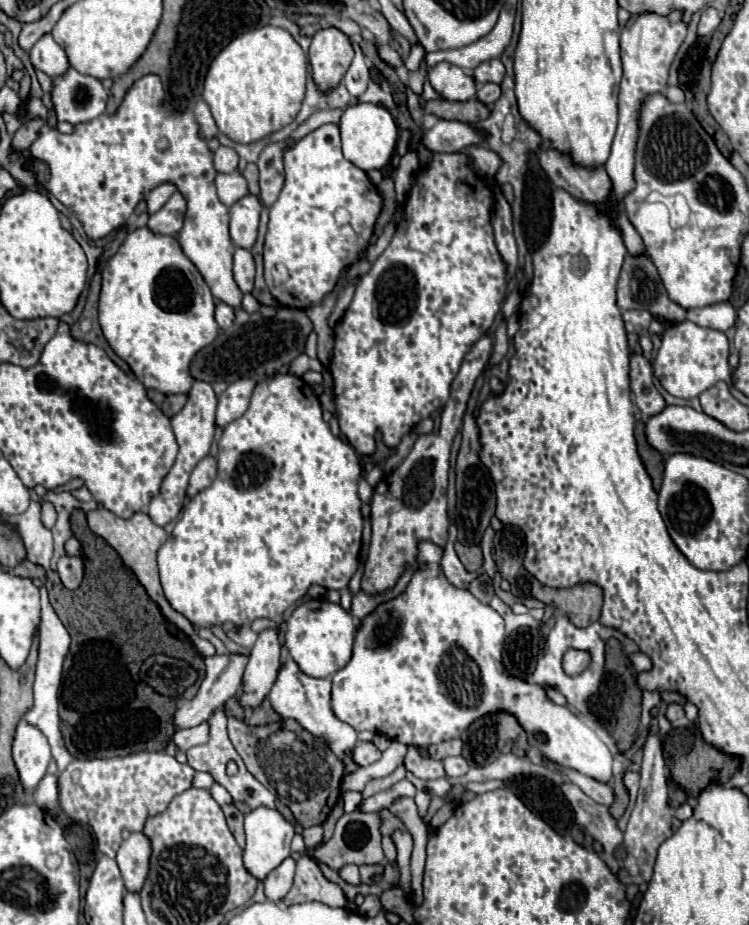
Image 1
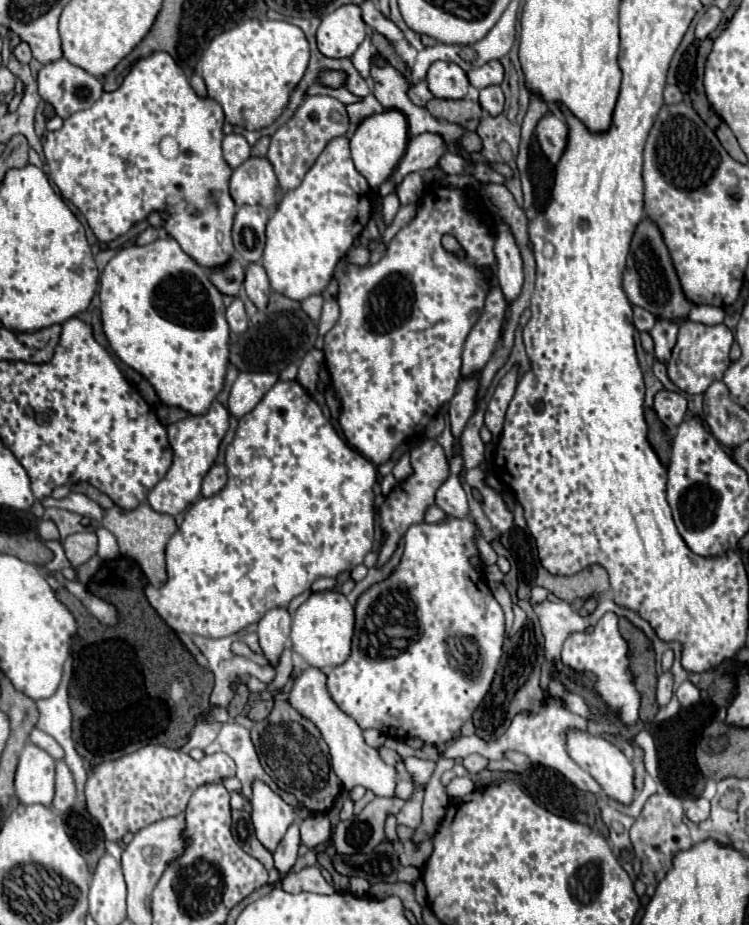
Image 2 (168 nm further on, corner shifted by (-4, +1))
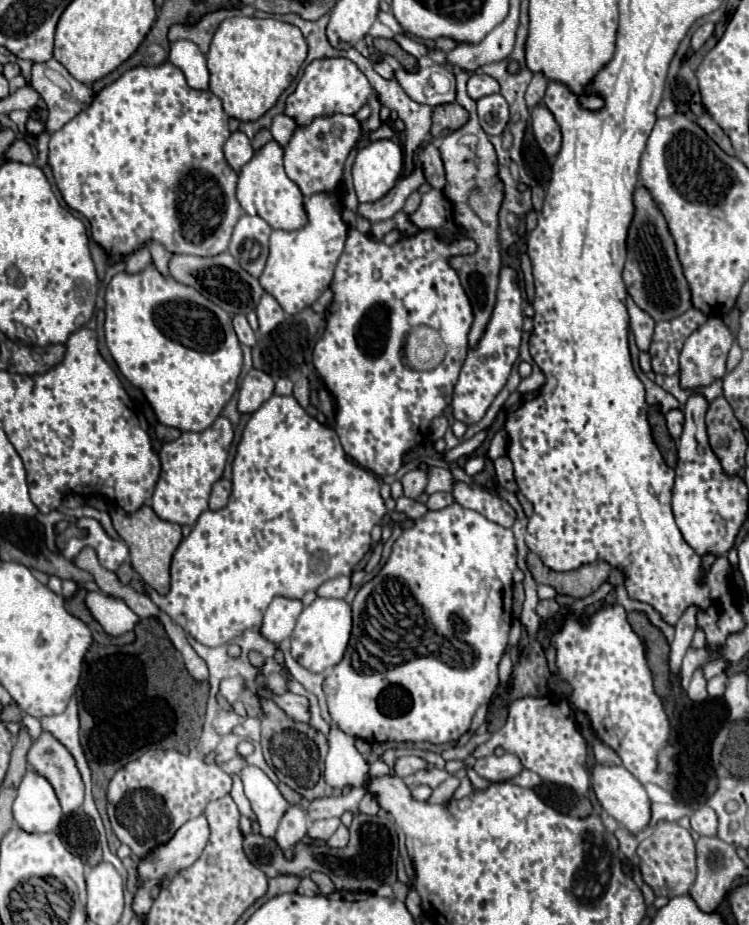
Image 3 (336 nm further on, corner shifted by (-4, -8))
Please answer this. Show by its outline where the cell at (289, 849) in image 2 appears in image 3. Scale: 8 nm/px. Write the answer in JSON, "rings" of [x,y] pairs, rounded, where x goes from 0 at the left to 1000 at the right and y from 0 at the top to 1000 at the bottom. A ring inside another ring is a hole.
{"rings":[[[387,869],[382,880],[377,882],[377,886],[371,891],[371,899],[368,899],[366,908],[379,919],[382,928],[390,928],[393,912],[401,906],[406,906],[409,899],[411,899],[411,880],[409,880],[409,876],[401,869]]]}

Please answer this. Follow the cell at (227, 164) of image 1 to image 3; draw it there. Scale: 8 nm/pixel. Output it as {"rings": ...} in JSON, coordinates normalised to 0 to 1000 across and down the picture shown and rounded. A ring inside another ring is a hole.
{"rings":[[[312,143],[304,154],[299,156],[299,169],[304,173],[304,177],[320,186],[320,182],[339,169],[339,162],[336,162],[336,156],[334,156],[334,149],[326,145],[326,143]]]}

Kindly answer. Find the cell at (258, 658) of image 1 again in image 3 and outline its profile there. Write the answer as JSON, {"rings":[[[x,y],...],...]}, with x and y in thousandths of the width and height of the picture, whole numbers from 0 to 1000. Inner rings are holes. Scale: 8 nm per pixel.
{"rings":[[[368,644],[355,664],[352,664],[352,672],[350,672],[350,688],[366,696],[374,696],[379,690],[385,690],[393,681],[395,668],[401,666],[406,653],[403,649],[387,649],[382,644]]]}

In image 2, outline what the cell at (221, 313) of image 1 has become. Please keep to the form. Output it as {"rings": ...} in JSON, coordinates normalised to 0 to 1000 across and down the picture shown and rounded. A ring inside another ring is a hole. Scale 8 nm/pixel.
{"rings":[[[312,323],[307,332],[302,332],[302,347],[307,351],[310,360],[326,360],[331,354],[331,341],[326,336],[326,328],[320,323]]]}

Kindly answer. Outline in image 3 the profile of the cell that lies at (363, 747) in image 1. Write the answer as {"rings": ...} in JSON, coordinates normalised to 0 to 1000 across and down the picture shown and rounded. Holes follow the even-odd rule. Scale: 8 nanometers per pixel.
{"rings":[[[539,817],[539,819],[529,822],[529,839],[534,839],[534,841],[547,839],[547,837],[566,832],[566,830],[571,830],[571,824],[558,817]]]}

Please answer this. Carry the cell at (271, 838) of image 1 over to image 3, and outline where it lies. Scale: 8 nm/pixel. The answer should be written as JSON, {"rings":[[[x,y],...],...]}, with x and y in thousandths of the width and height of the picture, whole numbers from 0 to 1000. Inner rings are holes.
{"rings":[[[326,828],[320,832],[320,841],[326,845],[328,863],[344,882],[350,904],[363,906],[368,902],[374,884],[385,874],[385,867],[374,858],[371,850],[344,828]]]}

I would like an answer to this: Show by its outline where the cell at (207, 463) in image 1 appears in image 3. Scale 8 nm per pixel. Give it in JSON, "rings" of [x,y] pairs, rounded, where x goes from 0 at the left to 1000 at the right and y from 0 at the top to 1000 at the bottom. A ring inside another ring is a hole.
{"rings":[[[291,519],[283,528],[283,534],[280,534],[280,551],[294,551],[304,545],[304,538],[307,538],[307,532],[310,532],[310,523],[304,519]]]}

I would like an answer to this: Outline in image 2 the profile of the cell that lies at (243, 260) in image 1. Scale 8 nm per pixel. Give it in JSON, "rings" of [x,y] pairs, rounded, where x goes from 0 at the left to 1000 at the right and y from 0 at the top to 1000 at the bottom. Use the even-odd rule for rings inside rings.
{"rings":[[[331,284],[328,286],[328,306],[326,312],[336,328],[344,332],[344,336],[355,334],[358,328],[358,317],[360,317],[360,306],[355,299],[355,293],[347,284]]]}

